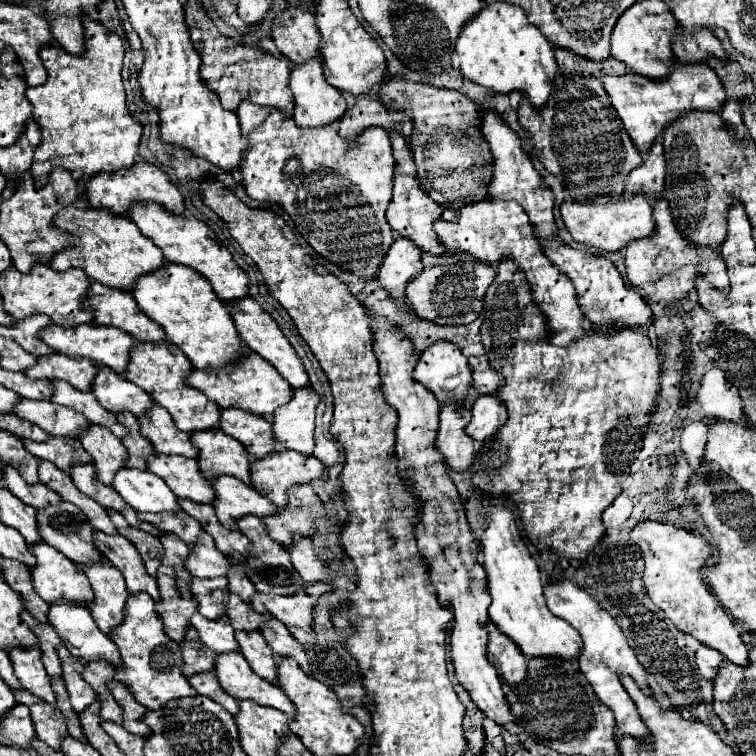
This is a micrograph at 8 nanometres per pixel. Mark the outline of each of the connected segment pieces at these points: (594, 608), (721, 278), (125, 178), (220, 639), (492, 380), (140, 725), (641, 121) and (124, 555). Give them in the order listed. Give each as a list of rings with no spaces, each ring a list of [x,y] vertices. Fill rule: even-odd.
[[[568,579],[550,581],[544,587],[544,595],[546,595],[548,609],[556,617],[568,621],[582,635],[584,649],[582,649],[582,655],[580,655],[580,669],[582,669],[584,677],[588,679],[588,683],[592,685],[594,693],[600,697],[600,701],[604,701],[604,705],[608,705],[614,711],[618,733],[620,735],[632,735],[632,737],[648,743],[650,731],[644,725],[644,721],[640,719],[634,701],[630,699],[630,695],[622,687],[620,675],[630,675],[640,685],[640,689],[644,693],[652,695],[652,691],[650,691],[650,685],[648,685],[648,679],[646,679],[646,671],[638,663],[634,651],[630,649],[624,633],[618,627],[618,623],[604,609],[600,609],[598,603],[584,589],[580,589],[574,581],[568,581]]]
[[[658,199],[654,203],[654,219],[656,219],[656,231],[652,237],[632,241],[626,247],[626,273],[632,287],[640,289],[640,293],[660,305],[668,305],[672,301],[686,299],[690,291],[696,289],[696,277],[698,275],[714,275],[714,287],[718,291],[728,293],[728,275],[726,265],[720,259],[720,255],[714,249],[694,249],[676,229],[672,221],[670,207],[664,199]]]
[[[146,161],[132,165],[132,169],[92,175],[86,185],[86,195],[88,195],[88,201],[92,203],[92,207],[108,209],[118,215],[126,215],[134,203],[146,201],[146,199],[152,199],[152,201],[164,205],[174,215],[184,213],[184,199],[182,199],[180,191],[176,189],[176,185],[170,181],[170,177],[162,169],[158,169],[154,163],[146,163]]]
[[[194,613],[190,617],[190,625],[198,631],[200,641],[208,645],[214,653],[228,653],[228,651],[238,651],[238,643],[234,637],[234,629],[228,621],[228,617],[220,617],[216,621],[208,621],[200,613]]]
[[[486,357],[478,359],[480,363],[474,365],[474,389],[478,393],[496,393],[496,389],[502,385],[502,377],[498,371],[490,369]]]
[[[108,681],[108,689],[114,695],[114,699],[118,701],[118,705],[122,707],[122,727],[134,735],[142,735],[148,737],[150,729],[148,725],[142,721],[142,715],[146,713],[146,709],[132,697],[132,693],[128,691],[128,687],[124,687],[118,681]]]
[[[676,61],[666,81],[652,81],[634,73],[626,73],[624,77],[606,75],[602,83],[610,97],[612,107],[618,111],[624,129],[628,131],[630,139],[634,141],[640,153],[648,153],[652,141],[656,141],[658,135],[672,121],[684,117],[688,111],[720,111],[726,101],[726,91],[720,79],[706,63],[684,65]]]
[[[96,531],[96,549],[108,557],[108,561],[122,571],[126,577],[126,589],[128,593],[140,593],[146,591],[154,601],[160,601],[156,579],[150,577],[142,565],[140,555],[136,553],[136,547],[122,535],[106,535]]]

